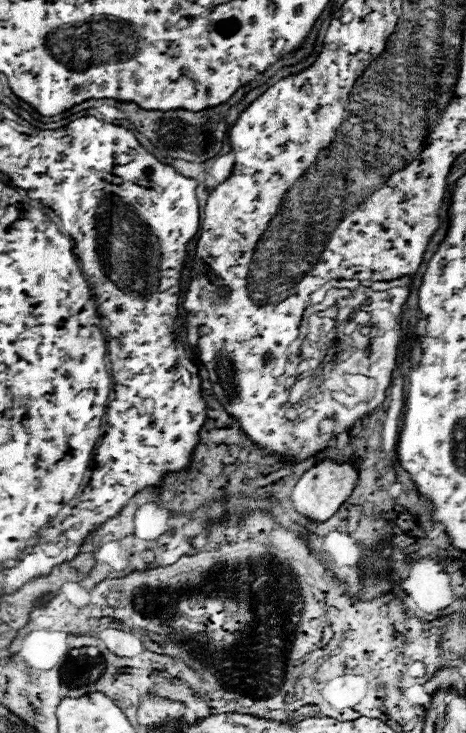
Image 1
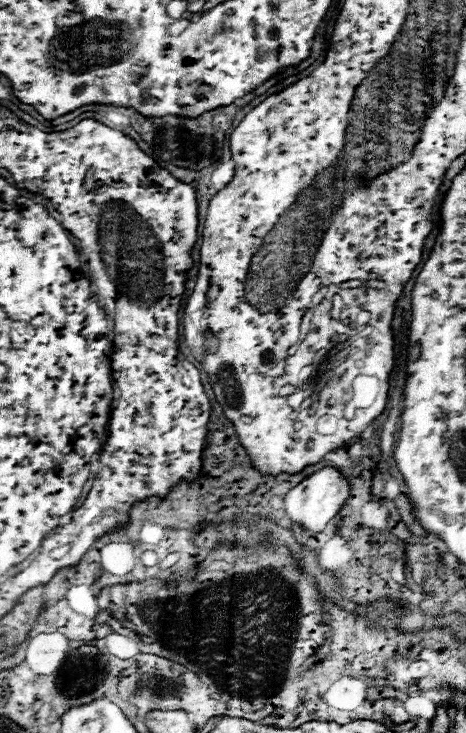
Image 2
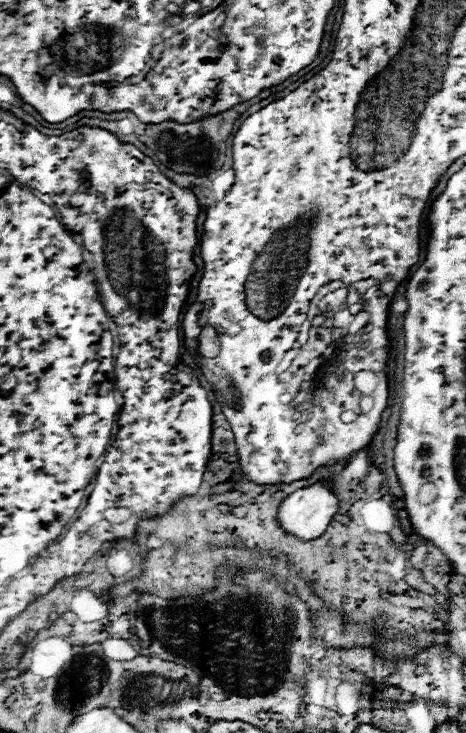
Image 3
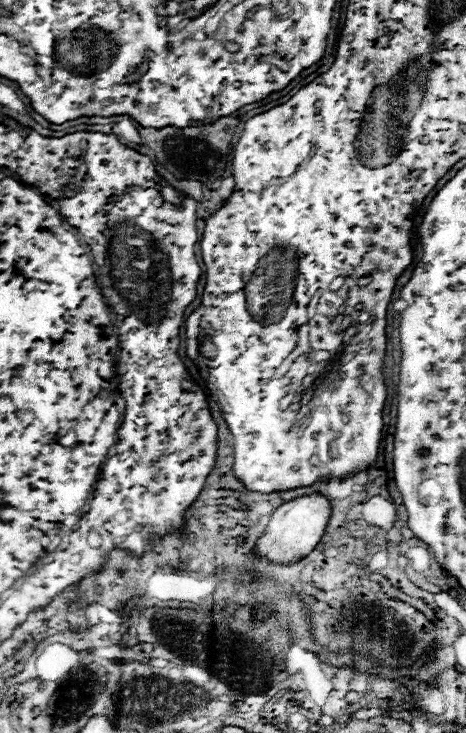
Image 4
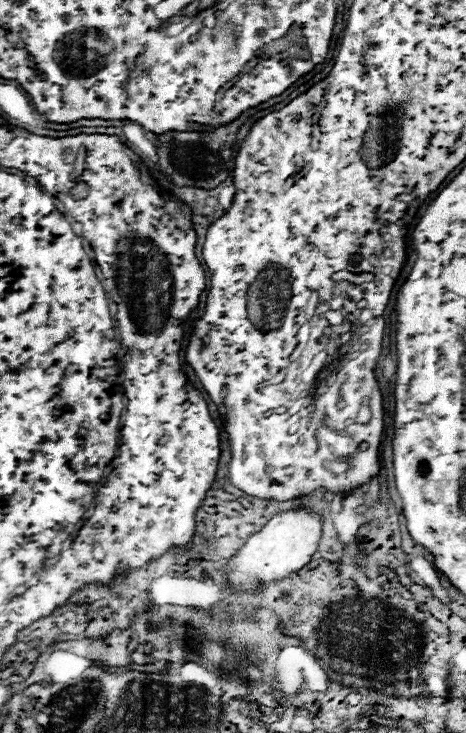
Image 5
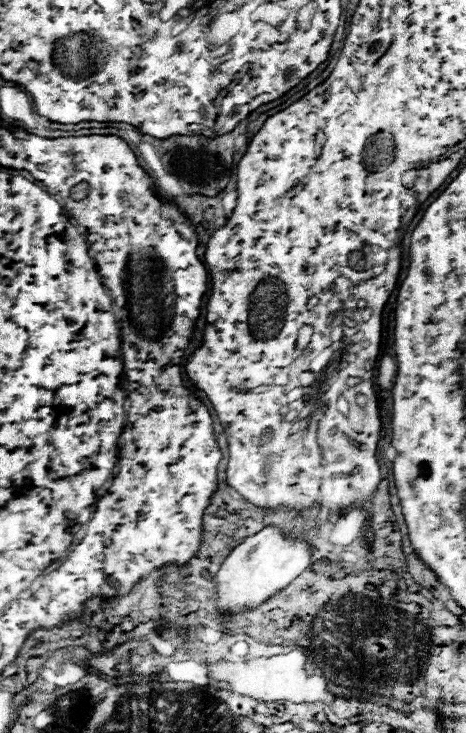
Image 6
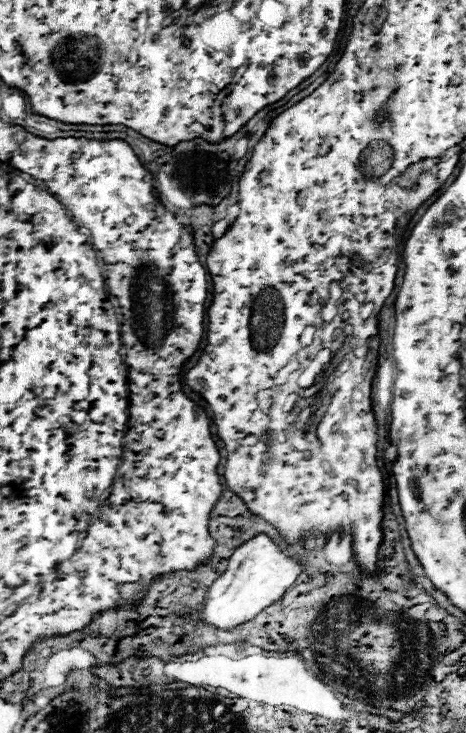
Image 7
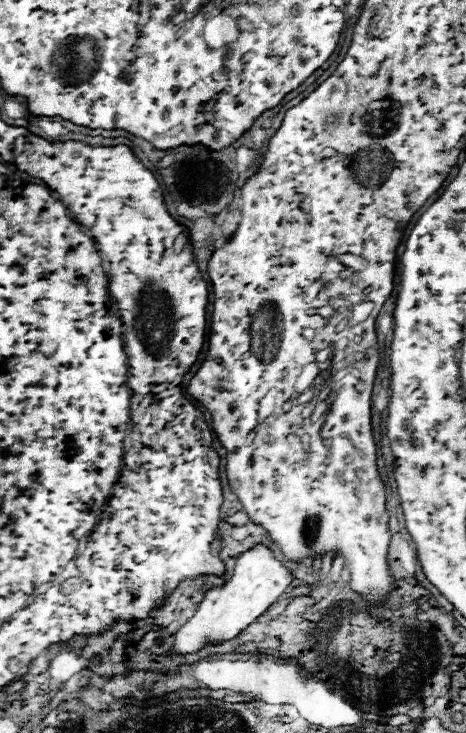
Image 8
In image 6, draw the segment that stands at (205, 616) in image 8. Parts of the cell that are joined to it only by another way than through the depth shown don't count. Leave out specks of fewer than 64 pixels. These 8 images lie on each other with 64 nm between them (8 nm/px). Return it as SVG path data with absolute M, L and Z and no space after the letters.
M264 528L254 536L248 536L232 554L224 560L216 574L216 610L240 612L252 610L286 588L296 576L300 576L310 564L310 550L300 538L282 534L276 528Z

